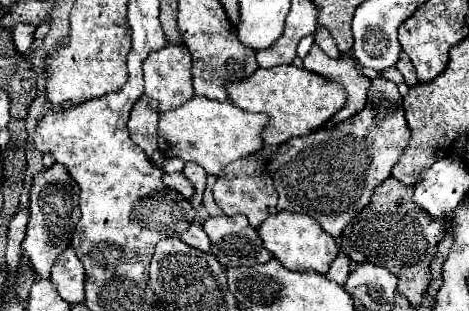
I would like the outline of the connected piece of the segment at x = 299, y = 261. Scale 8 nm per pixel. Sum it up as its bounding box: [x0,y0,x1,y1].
[257,211,339,275]

